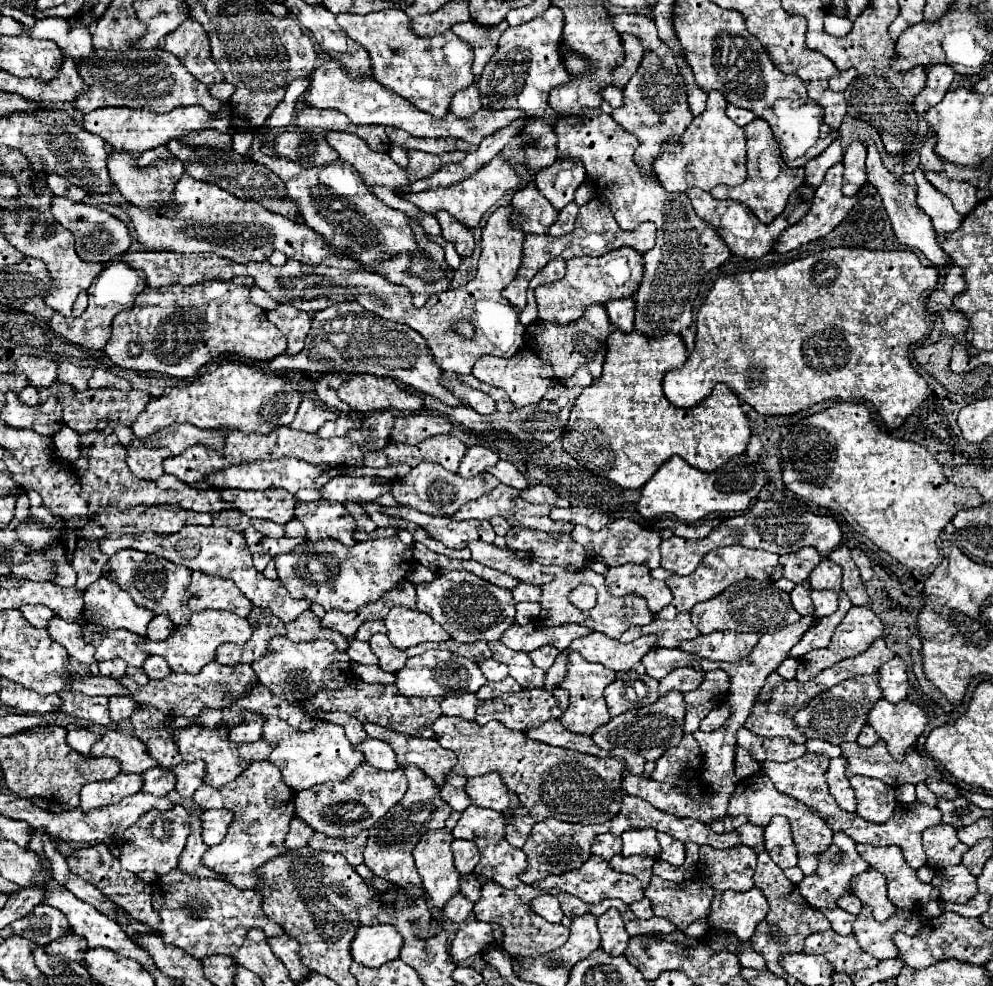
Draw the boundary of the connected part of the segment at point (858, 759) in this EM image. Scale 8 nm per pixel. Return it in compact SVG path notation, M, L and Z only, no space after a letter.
M879 739L875 745L871 747L861 747L859 743L843 743L841 745L843 749L843 757L849 761L849 767L847 767L847 775L853 777L853 775L865 775L865 777L875 777L875 779L881 779L885 785L891 785L891 787L899 787L903 783L921 783L925 781L927 777L935 777L935 779L941 779L941 769L937 767L937 763L931 759L931 757L925 757L921 755L919 751L911 751L901 763L897 763L895 759L891 759L885 743Z

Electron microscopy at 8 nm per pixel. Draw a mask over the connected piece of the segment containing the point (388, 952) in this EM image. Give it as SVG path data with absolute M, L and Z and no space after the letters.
M393 925L359 927L357 937L351 945L353 961L365 967L381 967L399 957L403 937Z

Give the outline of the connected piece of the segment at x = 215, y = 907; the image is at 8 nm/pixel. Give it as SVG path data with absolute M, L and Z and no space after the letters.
M169 871L159 875L153 883L153 909L161 919L161 937L167 945L185 949L195 959L203 959L211 953L233 955L245 939L249 929L261 929L267 937L283 935L283 927L277 925L261 911L261 895L253 889L237 889L223 879L195 879L185 871Z

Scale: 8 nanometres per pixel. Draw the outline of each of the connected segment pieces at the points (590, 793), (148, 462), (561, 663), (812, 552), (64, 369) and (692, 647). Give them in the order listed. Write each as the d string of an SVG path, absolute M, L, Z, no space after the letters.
M441 715L433 723L433 733L441 741L443 747L453 749L455 755L459 757L457 765L453 767L453 773L465 775L467 779L479 777L491 771L497 771L507 785L509 791L517 793L519 801L523 807L529 809L531 817L535 821L545 821L549 817L567 821L567 823L583 823L583 825L593 825L593 823L605 823L613 819L613 815L619 813L621 801L623 801L623 773L625 773L625 761L619 757L595 757L595 755L585 755L573 749L563 749L563 747L551 747L543 745L531 739L525 739L521 731L505 729L499 721L489 721L487 725L477 725L475 721L463 721L455 716Z
M129 449L127 463L129 469L139 477L139 479L159 479L163 475L163 461L171 457L169 449Z
M569 649L559 653L557 663L553 663L553 667L547 671L547 679L545 679L545 687L543 689L547 689L547 691L555 689L557 683L565 677L565 659L567 659L567 655L569 655Z
M803 547L799 551L781 555L781 565L783 565L783 577L801 583L809 577L809 573L815 569L815 565L821 561L819 551L815 547Z
M63 361L57 370L57 380L67 383L67 385L73 385L77 391L89 389L88 381L91 375L93 375L91 367L78 367L67 363L67 361Z
M717 631L709 635L699 635L691 641L679 645L681 651L709 659L709 661L739 661L757 645L757 633L737 633L737 631Z

